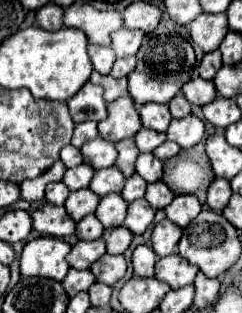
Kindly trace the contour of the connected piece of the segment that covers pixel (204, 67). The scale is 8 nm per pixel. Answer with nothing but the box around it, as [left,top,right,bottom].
[198,51,222,79]

